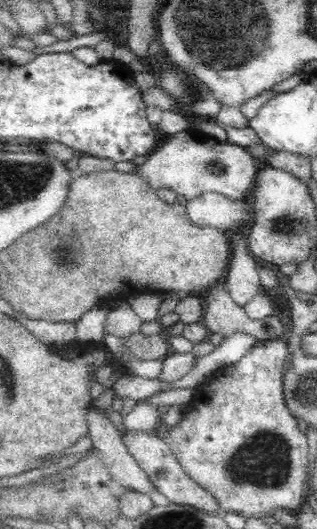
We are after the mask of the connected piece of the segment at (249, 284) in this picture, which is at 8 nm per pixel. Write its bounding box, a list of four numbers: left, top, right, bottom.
[224,231,260,307]

